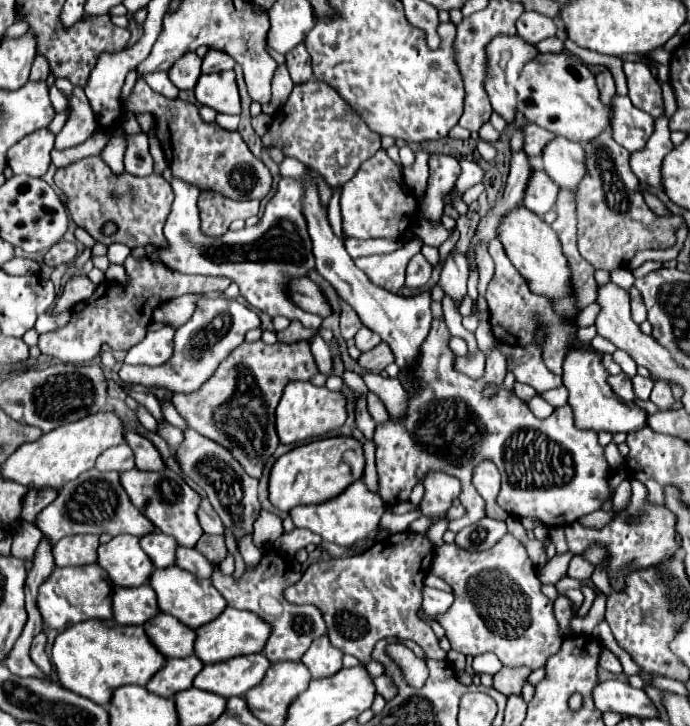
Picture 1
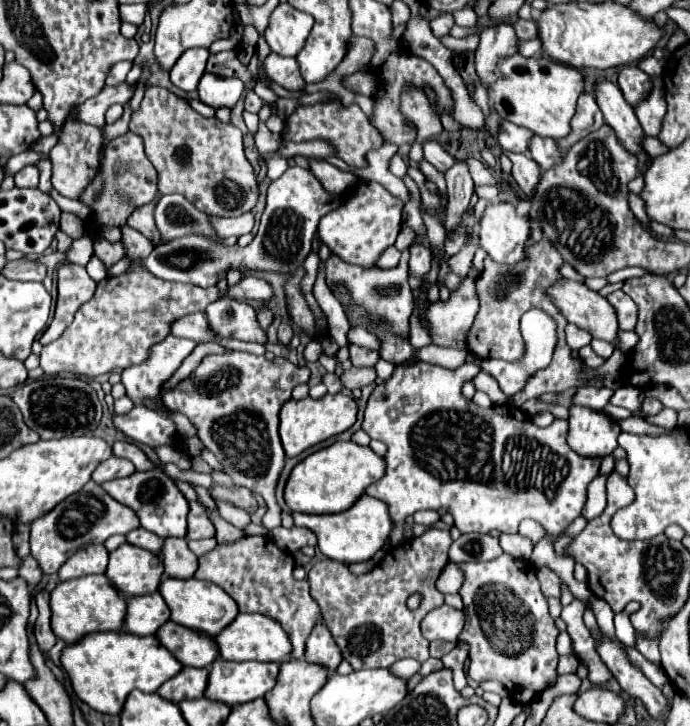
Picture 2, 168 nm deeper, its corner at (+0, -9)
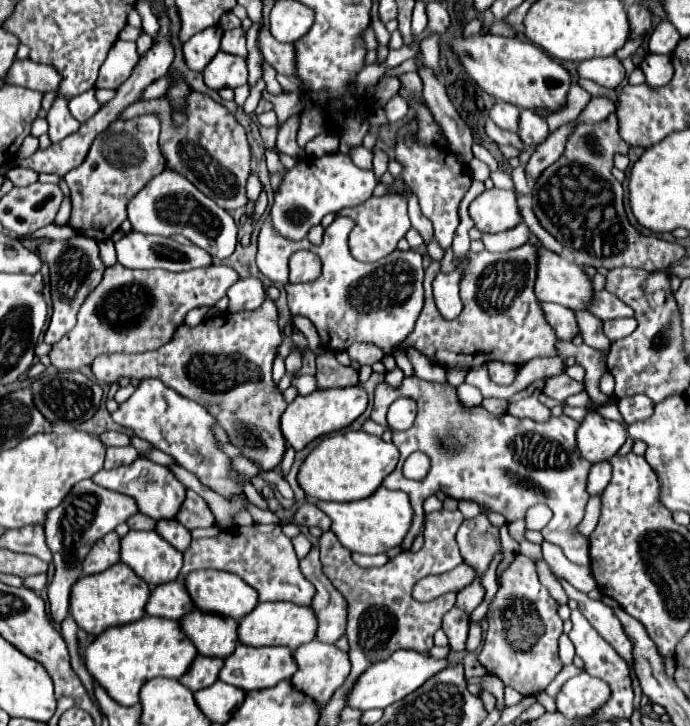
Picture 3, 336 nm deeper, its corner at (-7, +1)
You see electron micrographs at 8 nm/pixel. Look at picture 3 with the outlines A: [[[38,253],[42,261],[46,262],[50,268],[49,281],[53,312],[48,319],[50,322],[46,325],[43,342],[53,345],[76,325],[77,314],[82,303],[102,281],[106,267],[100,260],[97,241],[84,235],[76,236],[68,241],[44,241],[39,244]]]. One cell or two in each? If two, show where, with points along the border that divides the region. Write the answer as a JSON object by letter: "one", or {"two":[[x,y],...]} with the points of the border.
{"A":"one"}

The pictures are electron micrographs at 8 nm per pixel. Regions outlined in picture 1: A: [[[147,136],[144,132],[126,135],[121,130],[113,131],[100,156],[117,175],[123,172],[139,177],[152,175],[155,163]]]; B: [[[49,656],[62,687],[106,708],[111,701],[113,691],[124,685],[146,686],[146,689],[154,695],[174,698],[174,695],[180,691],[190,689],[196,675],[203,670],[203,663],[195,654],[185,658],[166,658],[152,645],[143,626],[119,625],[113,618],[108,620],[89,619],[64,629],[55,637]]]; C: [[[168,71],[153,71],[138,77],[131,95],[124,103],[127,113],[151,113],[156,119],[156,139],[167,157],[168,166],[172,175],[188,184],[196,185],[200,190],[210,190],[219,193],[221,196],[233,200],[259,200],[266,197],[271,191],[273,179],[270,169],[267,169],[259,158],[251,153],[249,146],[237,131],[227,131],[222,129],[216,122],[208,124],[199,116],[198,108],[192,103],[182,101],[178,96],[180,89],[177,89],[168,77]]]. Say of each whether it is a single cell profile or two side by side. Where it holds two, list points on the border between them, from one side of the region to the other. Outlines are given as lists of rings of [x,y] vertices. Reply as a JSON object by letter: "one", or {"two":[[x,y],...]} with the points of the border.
{"A":{"two":[[126,135],[123,155],[124,171]]},"B":{"two":[[166,658],[162,667],[146,685]]},"C":{"two":[[140,77],[154,90],[168,98],[178,98]]}}

